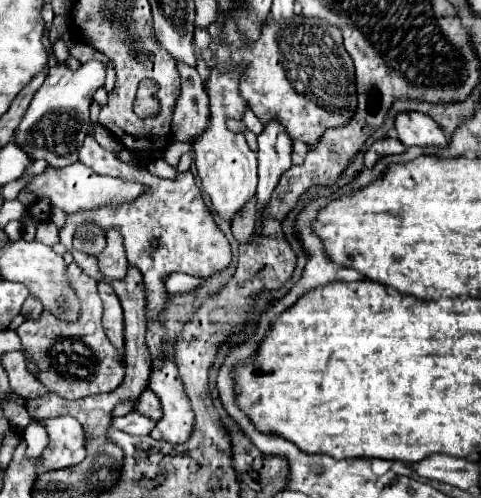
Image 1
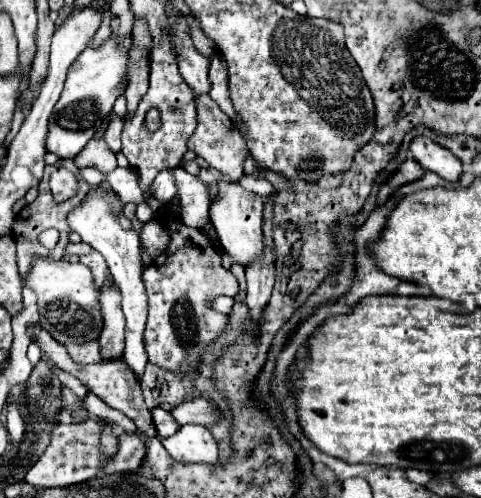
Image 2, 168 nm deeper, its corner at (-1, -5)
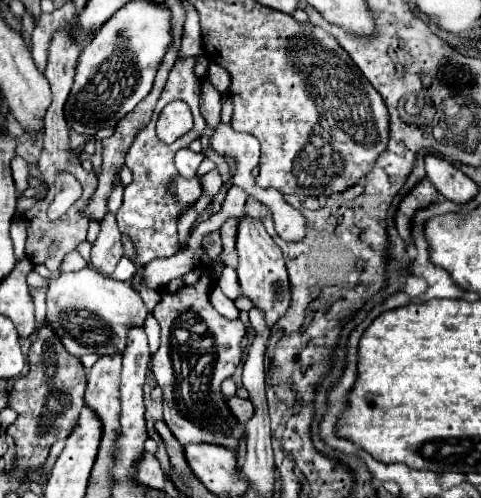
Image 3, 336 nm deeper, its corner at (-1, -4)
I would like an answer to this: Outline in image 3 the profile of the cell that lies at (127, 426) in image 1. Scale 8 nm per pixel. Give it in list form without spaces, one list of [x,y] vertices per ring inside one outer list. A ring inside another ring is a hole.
[[[197,265],[179,279],[159,289],[161,301],[153,309],[153,317],[161,327],[161,345],[153,355],[153,375],[163,389],[163,421],[181,445],[217,443],[237,449],[243,425],[233,419],[221,395],[223,379],[231,377],[241,363],[241,341],[245,325],[241,319],[225,319],[209,301],[213,289],[213,273],[207,265]]]

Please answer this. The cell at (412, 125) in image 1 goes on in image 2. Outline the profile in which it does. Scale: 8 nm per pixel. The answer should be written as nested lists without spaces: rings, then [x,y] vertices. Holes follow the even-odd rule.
[[[419,136],[411,142],[411,154],[427,172],[441,176],[447,182],[457,182],[463,174],[463,164],[459,158],[425,136]]]

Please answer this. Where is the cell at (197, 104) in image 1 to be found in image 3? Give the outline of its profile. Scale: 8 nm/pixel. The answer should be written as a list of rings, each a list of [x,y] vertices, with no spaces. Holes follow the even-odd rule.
[[[219,123],[219,127],[215,127],[209,135],[209,145],[217,155],[235,161],[231,181],[249,193],[249,189],[255,187],[251,171],[259,163],[259,141],[247,133],[233,131],[225,123]]]

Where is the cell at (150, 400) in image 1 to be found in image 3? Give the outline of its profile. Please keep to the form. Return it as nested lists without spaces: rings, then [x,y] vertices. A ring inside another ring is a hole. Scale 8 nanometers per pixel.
[[[229,397],[227,399],[227,407],[231,407],[231,415],[235,415],[235,419],[239,419],[239,423],[247,423],[253,415],[253,405],[249,399],[239,399],[239,397]]]

